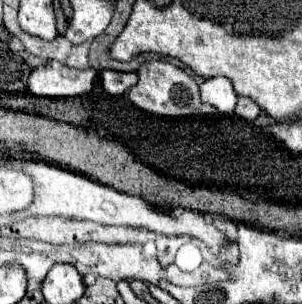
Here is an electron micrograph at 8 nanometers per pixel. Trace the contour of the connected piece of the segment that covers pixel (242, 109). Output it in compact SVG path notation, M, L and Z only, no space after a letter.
M239 97L235 111L239 113L239 117L243 117L247 121L253 121L253 117L257 117L261 113L261 109L251 99L245 99L245 97Z

